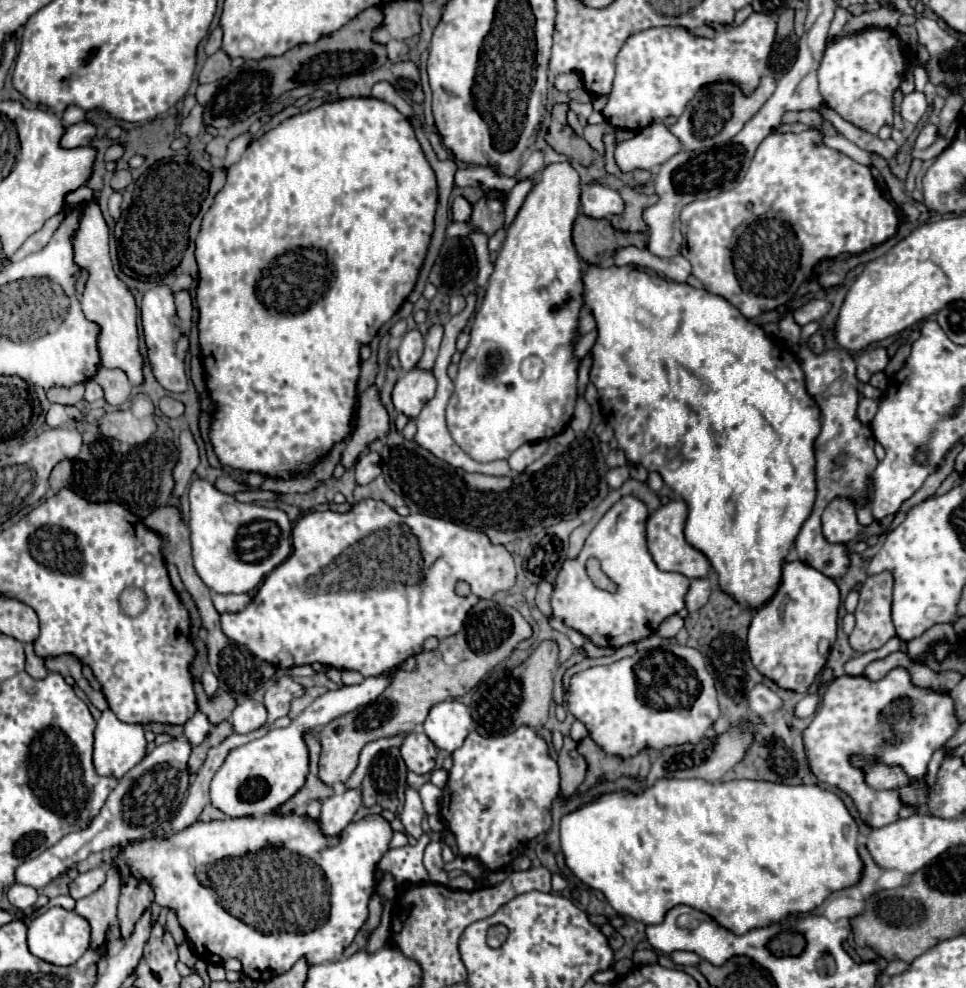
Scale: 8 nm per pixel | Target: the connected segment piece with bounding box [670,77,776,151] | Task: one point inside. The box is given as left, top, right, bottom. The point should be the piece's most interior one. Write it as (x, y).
(717, 112)

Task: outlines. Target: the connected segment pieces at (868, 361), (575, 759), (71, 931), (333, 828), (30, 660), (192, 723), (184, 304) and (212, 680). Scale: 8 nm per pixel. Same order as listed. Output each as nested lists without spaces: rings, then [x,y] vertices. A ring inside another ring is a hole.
[[[876,347],[876,349],[868,349],[866,353],[862,353],[858,357],[858,379],[862,383],[868,383],[868,379],[878,373],[884,371],[884,367],[888,365],[888,355],[886,349]]]
[[[564,739],[564,747],[558,753],[558,767],[560,767],[560,797],[568,797],[578,789],[578,785],[584,781],[586,775],[586,761],[576,751],[576,741]]]
[[[52,907],[28,923],[28,947],[32,955],[52,965],[74,965],[90,947],[90,923],[76,911]]]
[[[348,789],[344,793],[336,793],[322,803],[322,813],[318,817],[320,831],[326,837],[336,837],[336,833],[342,833],[342,829],[352,821],[358,807],[362,803],[360,791]]]
[[[26,653],[26,673],[32,679],[44,679],[48,675],[48,671],[44,669],[44,659],[36,657],[34,653]]]
[[[198,711],[190,721],[184,723],[184,733],[192,745],[200,745],[200,741],[204,741],[204,737],[210,733],[210,729],[212,729],[212,723],[208,721],[208,717],[202,711]]]
[[[176,291],[176,309],[180,321],[190,321],[192,317],[192,297],[188,291]]]
[[[210,669],[204,671],[204,675],[202,675],[202,685],[204,685],[204,689],[206,689],[206,694],[208,696],[212,697],[216,693],[219,681]]]

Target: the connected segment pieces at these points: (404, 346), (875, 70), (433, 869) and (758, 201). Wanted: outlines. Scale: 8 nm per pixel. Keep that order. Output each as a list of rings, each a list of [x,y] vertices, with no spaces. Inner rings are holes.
[[[410,329],[404,337],[402,343],[398,347],[398,357],[400,357],[400,365],[404,369],[414,369],[418,359],[422,357],[424,351],[424,337],[418,329]]]
[[[864,29],[854,35],[846,35],[836,39],[834,43],[830,41],[826,45],[820,69],[818,69],[818,83],[820,83],[820,93],[824,97],[824,103],[834,109],[844,121],[864,129],[866,133],[876,135],[884,125],[892,125],[894,119],[894,93],[900,89],[902,83],[902,73],[910,69],[910,55],[906,45],[898,39],[892,43],[892,37],[896,37],[890,29]]]
[[[430,841],[426,851],[424,851],[424,867],[428,871],[428,877],[432,883],[448,885],[448,873],[444,871],[444,861],[442,861],[442,847],[438,841]]]
[[[816,129],[768,135],[736,189],[724,191],[718,197],[692,201],[680,213],[686,241],[682,255],[692,263],[692,275],[706,291],[724,297],[746,319],[786,305],[820,261],[834,259],[842,253],[862,253],[884,243],[898,231],[898,211],[882,195],[870,169],[836,149],[816,145],[818,139],[820,133]]]

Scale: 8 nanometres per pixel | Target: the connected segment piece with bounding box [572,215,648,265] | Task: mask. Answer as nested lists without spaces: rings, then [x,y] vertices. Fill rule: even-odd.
[[[586,215],[576,219],[572,239],[578,255],[586,263],[598,265],[612,265],[616,251],[622,247],[644,249],[648,245],[648,235],[644,233],[614,231],[608,219],[590,219]]]

